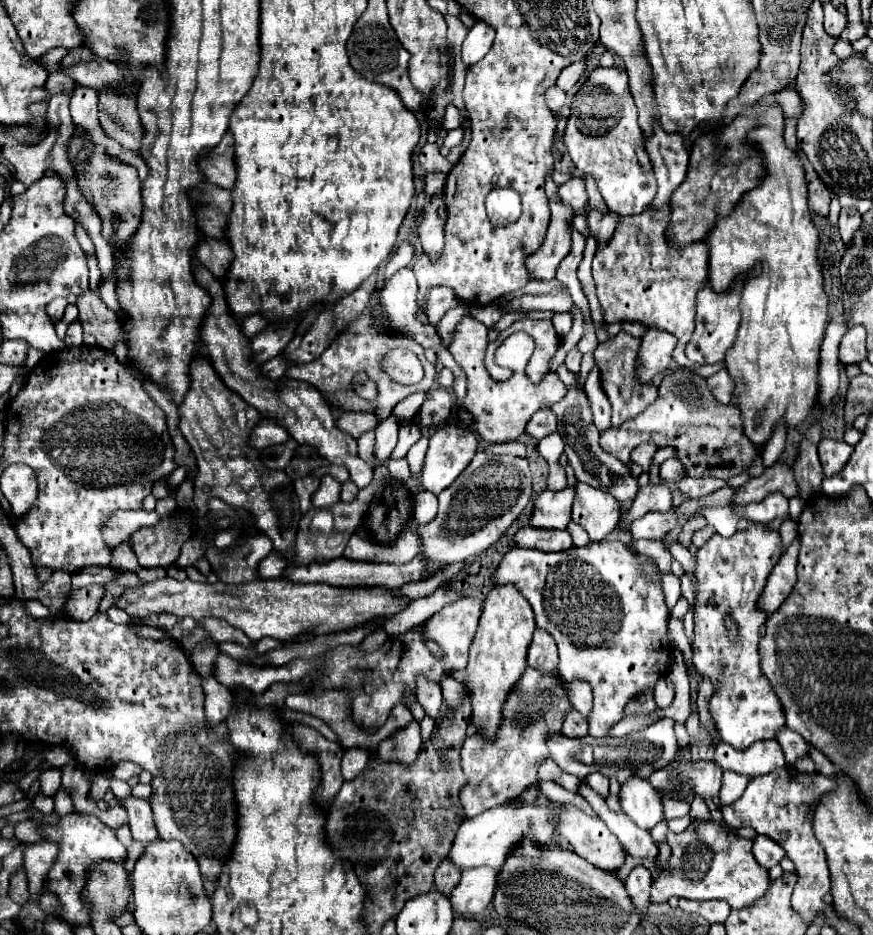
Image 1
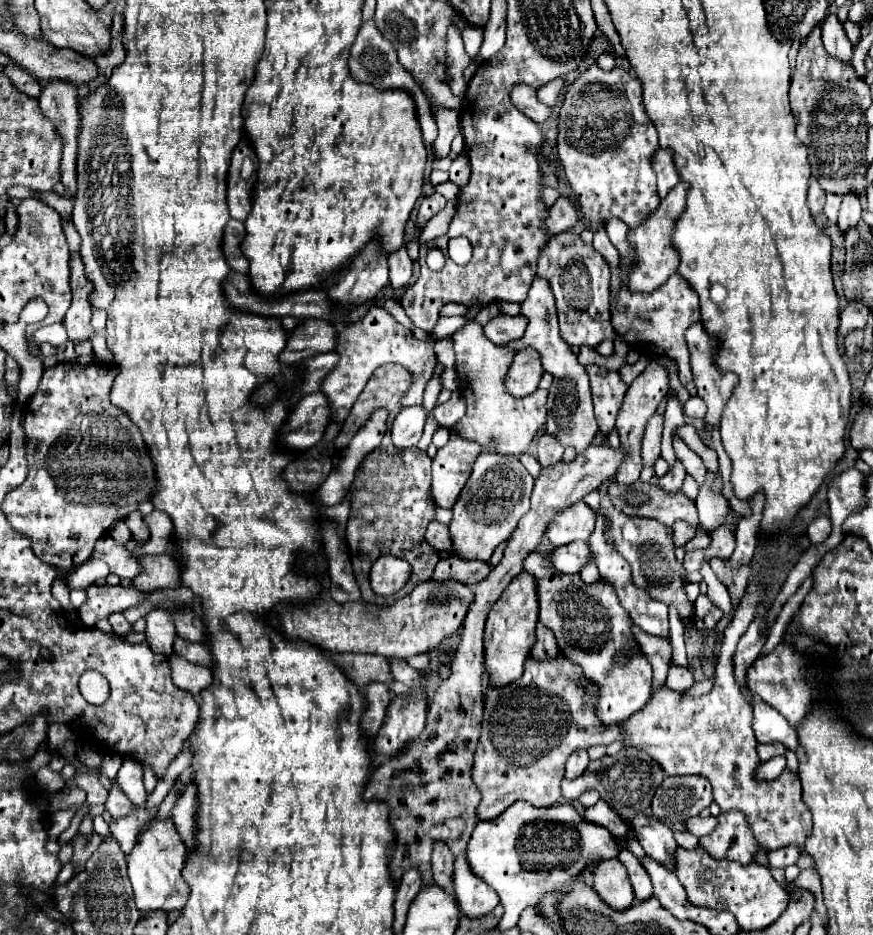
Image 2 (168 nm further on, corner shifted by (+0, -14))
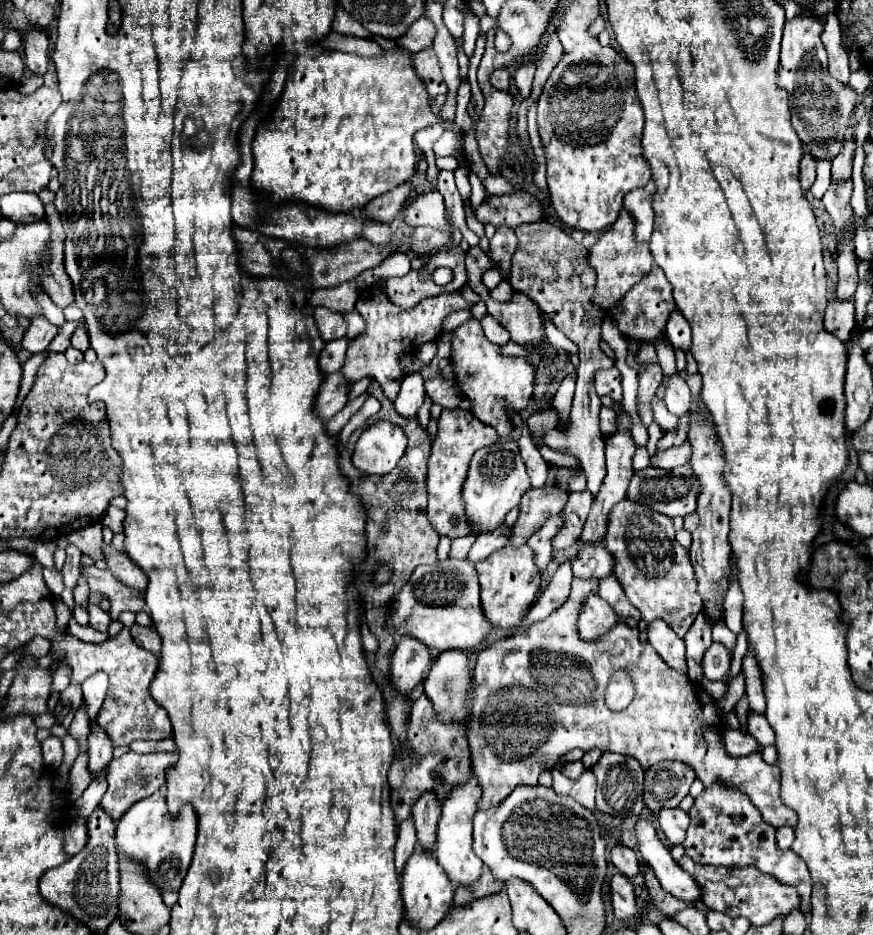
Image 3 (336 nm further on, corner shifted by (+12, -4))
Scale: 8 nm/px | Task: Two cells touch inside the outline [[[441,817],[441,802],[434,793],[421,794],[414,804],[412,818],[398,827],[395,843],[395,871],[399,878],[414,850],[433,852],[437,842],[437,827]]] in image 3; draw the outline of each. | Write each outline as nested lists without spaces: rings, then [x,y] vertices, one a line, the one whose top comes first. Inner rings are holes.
[[[434,793],[421,794],[414,804],[412,818],[414,821],[417,846],[422,851],[433,852],[437,842],[437,827],[441,817],[441,802]]]
[[[410,818],[399,825],[395,843],[395,871],[399,878],[401,873],[404,873],[406,862],[416,848],[418,848],[416,829],[413,818]]]

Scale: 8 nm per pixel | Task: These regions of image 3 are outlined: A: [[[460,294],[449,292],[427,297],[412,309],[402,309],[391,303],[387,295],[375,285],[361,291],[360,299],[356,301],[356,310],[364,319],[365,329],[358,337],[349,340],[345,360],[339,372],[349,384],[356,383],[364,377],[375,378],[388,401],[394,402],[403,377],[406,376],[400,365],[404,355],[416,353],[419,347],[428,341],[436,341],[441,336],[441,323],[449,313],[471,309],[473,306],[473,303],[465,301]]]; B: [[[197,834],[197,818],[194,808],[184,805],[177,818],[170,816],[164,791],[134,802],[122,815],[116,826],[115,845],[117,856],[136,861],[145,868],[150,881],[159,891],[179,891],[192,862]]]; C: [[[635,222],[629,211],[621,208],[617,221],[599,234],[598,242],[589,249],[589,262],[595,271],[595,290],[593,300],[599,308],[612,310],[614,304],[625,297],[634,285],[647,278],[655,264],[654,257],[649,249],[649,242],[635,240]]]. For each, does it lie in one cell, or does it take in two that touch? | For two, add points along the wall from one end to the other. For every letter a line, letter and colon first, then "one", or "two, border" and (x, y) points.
A: one
B: one
C: one

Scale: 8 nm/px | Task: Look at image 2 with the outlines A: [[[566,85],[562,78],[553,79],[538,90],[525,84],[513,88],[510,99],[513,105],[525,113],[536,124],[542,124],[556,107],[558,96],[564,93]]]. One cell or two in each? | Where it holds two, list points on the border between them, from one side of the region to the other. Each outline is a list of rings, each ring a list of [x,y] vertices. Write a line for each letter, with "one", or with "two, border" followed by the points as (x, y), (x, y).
A: two, border (537, 90), (535, 93), (537, 98), (552, 109)

